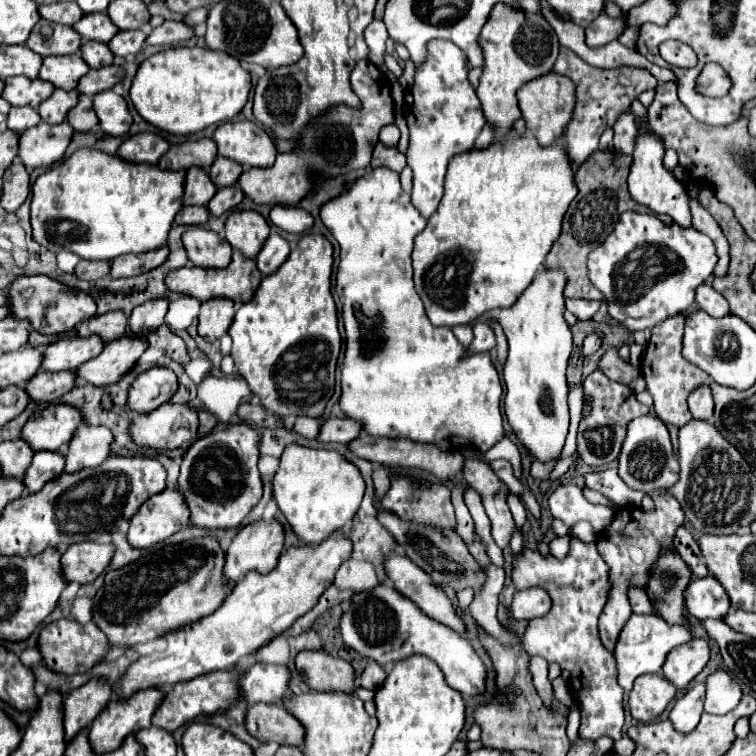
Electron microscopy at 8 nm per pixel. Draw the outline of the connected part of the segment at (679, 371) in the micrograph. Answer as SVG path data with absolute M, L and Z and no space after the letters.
M676 314L670 320L664 320L662 324L652 328L652 338L648 342L644 360L642 360L642 376L648 384L648 392L654 398L654 410L658 414L658 418L662 418L668 424L674 426L684 426L686 422L692 420L692 414L688 412L686 406L686 398L688 394L706 382L708 374L704 374L702 370L696 368L696 364L688 364L688 360L684 360L682 356L682 336L684 336L684 320L686 314Z

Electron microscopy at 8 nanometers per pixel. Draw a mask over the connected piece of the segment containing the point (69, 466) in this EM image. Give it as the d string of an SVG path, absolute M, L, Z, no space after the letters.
M82 424L68 448L64 472L76 472L82 468L96 468L110 456L114 434L104 426Z

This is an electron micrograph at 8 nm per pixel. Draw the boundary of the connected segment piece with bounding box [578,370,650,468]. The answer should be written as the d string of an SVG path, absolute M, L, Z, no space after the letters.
M594 370L584 380L584 396L590 398L590 414L584 420L580 420L578 454L584 460L584 464L588 464L592 468L606 466L606 464L614 462L620 454L620 446L622 446L624 434L626 434L626 424L636 416L648 414L650 408L636 400L630 386L624 386L620 382L606 378L600 370Z

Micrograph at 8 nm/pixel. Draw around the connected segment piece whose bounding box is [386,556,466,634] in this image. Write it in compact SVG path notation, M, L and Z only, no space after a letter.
M388 556L386 558L388 578L394 582L396 590L402 596L408 596L416 606L420 606L428 616L456 628L460 634L466 632L466 622L460 612L456 612L454 602L444 594L438 584L428 580L428 574L406 556Z

